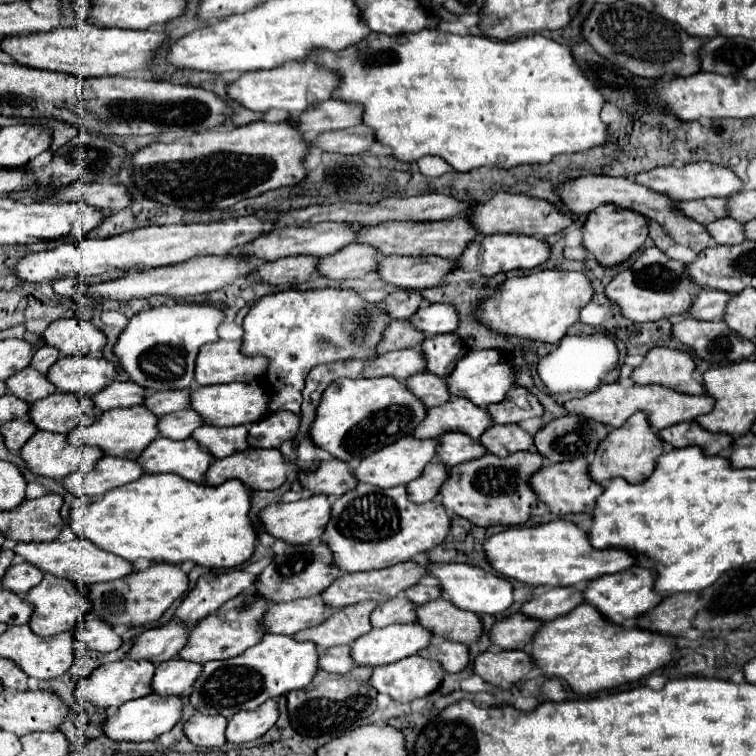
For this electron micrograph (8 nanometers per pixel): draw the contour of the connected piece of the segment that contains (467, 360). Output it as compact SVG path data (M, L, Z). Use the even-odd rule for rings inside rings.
M486 349L486 351L478 351L478 353L468 351L456 363L454 371L446 377L446 385L448 385L448 391L452 397L464 397L478 407L486 407L490 403L504 401L506 391L514 385L514 371L510 365L506 365L500 359L500 353L496 349Z

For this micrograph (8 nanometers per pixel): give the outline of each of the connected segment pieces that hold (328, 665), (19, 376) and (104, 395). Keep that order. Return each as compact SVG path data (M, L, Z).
M348 645L318 649L318 667L328 673L348 673L354 667L354 661L348 653Z
M30 367L8 377L6 387L8 387L8 393L16 395L18 399L22 399L26 403L34 403L38 399L44 399L44 397L56 393L54 385L50 385L46 375L38 373L36 369L30 369Z
M114 381L112 385L106 385L100 393L92 395L90 401L98 411L108 411L114 407L134 407L142 405L144 389L132 381Z

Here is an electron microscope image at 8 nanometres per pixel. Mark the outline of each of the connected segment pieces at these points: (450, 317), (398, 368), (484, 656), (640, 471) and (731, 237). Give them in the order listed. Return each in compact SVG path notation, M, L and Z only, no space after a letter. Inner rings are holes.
M430 303L420 307L410 319L414 329L422 331L424 337L434 337L440 333L452 333L458 327L458 315L452 305Z
M418 347L404 349L404 351L390 351L384 355L378 355L372 363L366 363L362 375L364 377L382 377L392 375L400 381L406 381L410 375L424 371L424 357Z
M484 651L472 665L472 671L492 687L512 685L532 669L534 663L526 651Z
M638 411L632 417L628 417L628 421L622 427L612 429L608 437L600 443L600 449L596 449L594 453L594 461L588 465L590 479L596 483L604 483L614 477L624 477L630 483L640 483L652 475L654 459L660 453L662 453L662 441L658 433L650 429L646 413Z
M722 217L706 225L712 241L716 245L738 245L744 241L742 223L732 221L732 217Z

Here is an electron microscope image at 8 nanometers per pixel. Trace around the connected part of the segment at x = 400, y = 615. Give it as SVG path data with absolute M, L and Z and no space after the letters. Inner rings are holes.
M398 595L394 599L388 599L384 603L380 603L372 615L370 615L370 623L374 627L386 627L392 623L414 623L416 621L416 607L404 597Z

